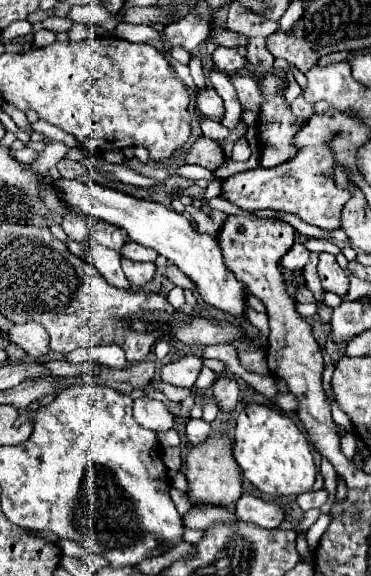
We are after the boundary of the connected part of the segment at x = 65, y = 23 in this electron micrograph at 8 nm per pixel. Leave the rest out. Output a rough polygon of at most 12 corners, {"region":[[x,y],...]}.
{"region":[[55,16],[33,24],[33,30],[67,32],[73,26],[69,16]]}

